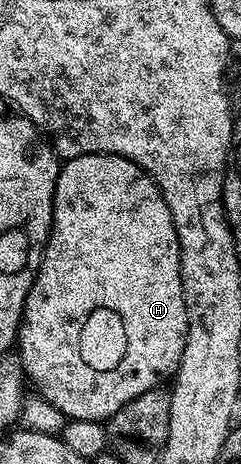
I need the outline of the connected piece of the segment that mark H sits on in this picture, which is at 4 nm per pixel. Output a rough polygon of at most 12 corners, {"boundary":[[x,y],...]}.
{"boundary":[[112,153],[60,164],[17,360],[106,422],[179,368],[165,199]]}

